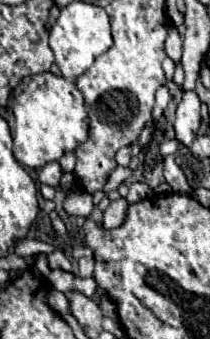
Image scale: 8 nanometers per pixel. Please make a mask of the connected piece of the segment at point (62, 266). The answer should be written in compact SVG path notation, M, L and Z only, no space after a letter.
M54 250L52 254L48 254L48 266L52 268L52 270L64 270L64 272L72 272L72 264L70 264L70 260L64 256L64 252L62 250Z

